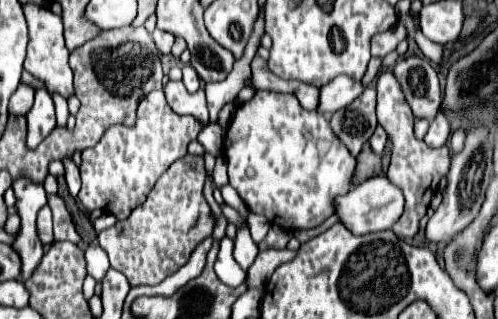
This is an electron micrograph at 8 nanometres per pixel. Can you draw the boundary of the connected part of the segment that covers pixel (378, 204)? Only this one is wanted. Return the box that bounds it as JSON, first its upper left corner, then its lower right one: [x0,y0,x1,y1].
[335,175,405,235]

